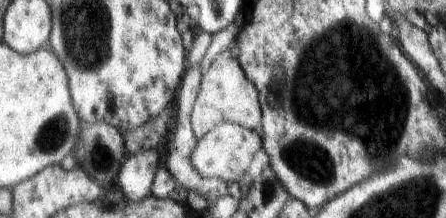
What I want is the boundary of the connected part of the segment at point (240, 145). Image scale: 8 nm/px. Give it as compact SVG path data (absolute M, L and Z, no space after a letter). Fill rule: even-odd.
M222 122L210 130L202 139L197 140L191 157L192 165L204 177L220 177L226 183L240 181L252 163L254 154L263 147L261 136L251 129L232 122Z

